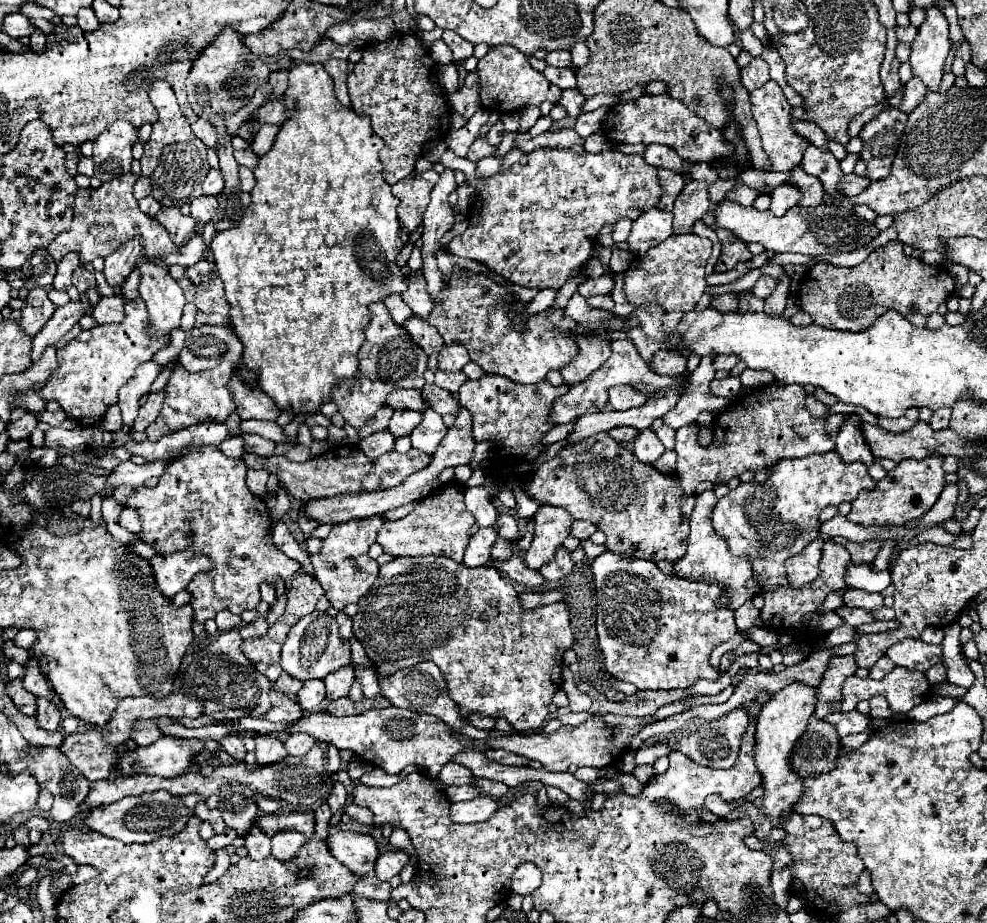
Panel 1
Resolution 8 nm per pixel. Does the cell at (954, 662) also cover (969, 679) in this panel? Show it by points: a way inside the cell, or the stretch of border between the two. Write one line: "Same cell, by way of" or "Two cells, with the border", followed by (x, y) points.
Same cell, by way of (963, 672)

